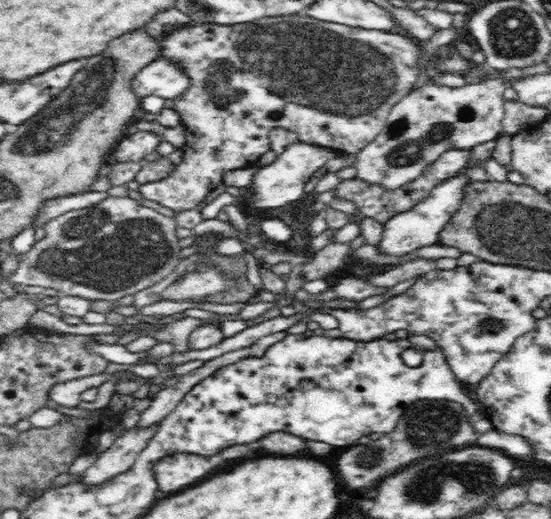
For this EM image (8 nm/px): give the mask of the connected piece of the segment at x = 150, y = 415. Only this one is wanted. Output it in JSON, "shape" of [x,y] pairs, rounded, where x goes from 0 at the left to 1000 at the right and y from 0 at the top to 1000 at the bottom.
{"shape":[[[512,638],[475,649],[475,653],[450,669],[408,680],[399,688],[390,688],[368,705],[330,724],[312,746],[294,750],[274,769],[272,784],[256,796],[250,815],[241,825],[254,830],[254,827],[272,827],[272,823],[287,819],[307,796],[316,792],[316,786],[327,776],[327,771],[361,734],[385,723],[397,707],[408,705],[410,701],[428,699],[428,694],[443,692],[446,686],[474,686],[485,669],[510,655],[517,645],[517,638]]]}

